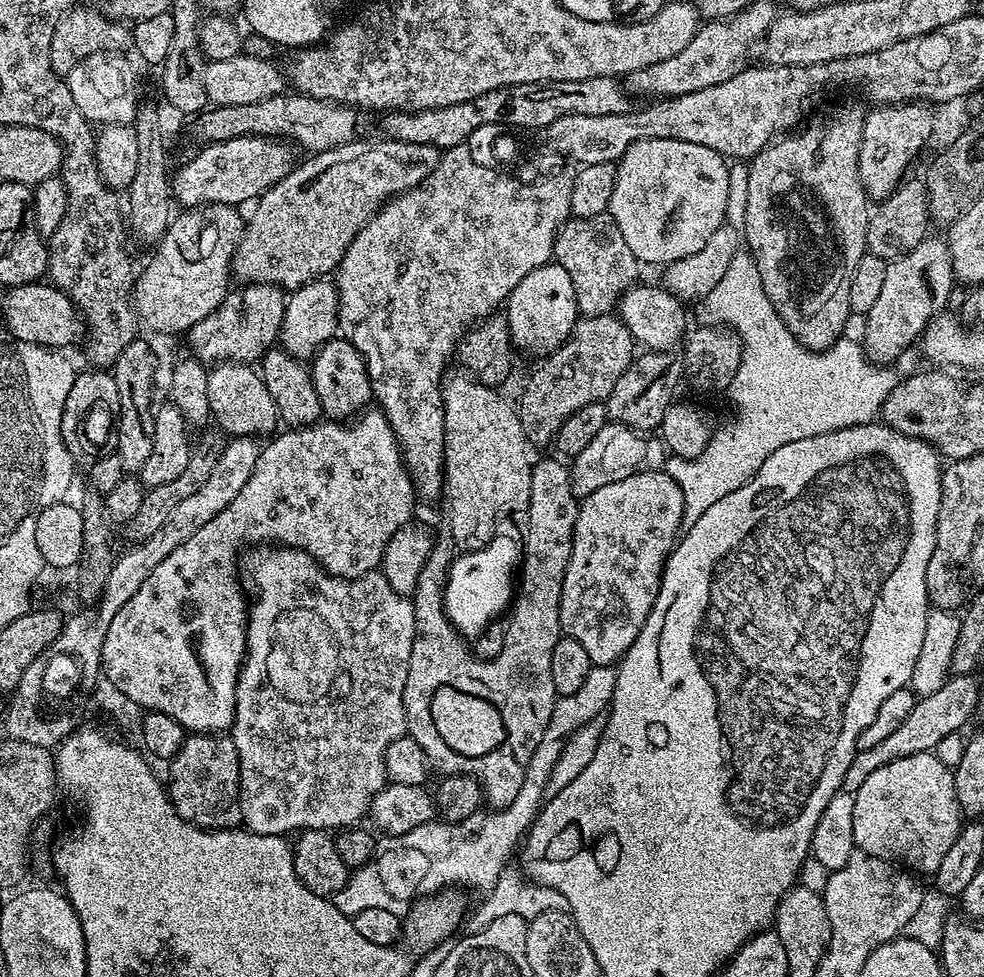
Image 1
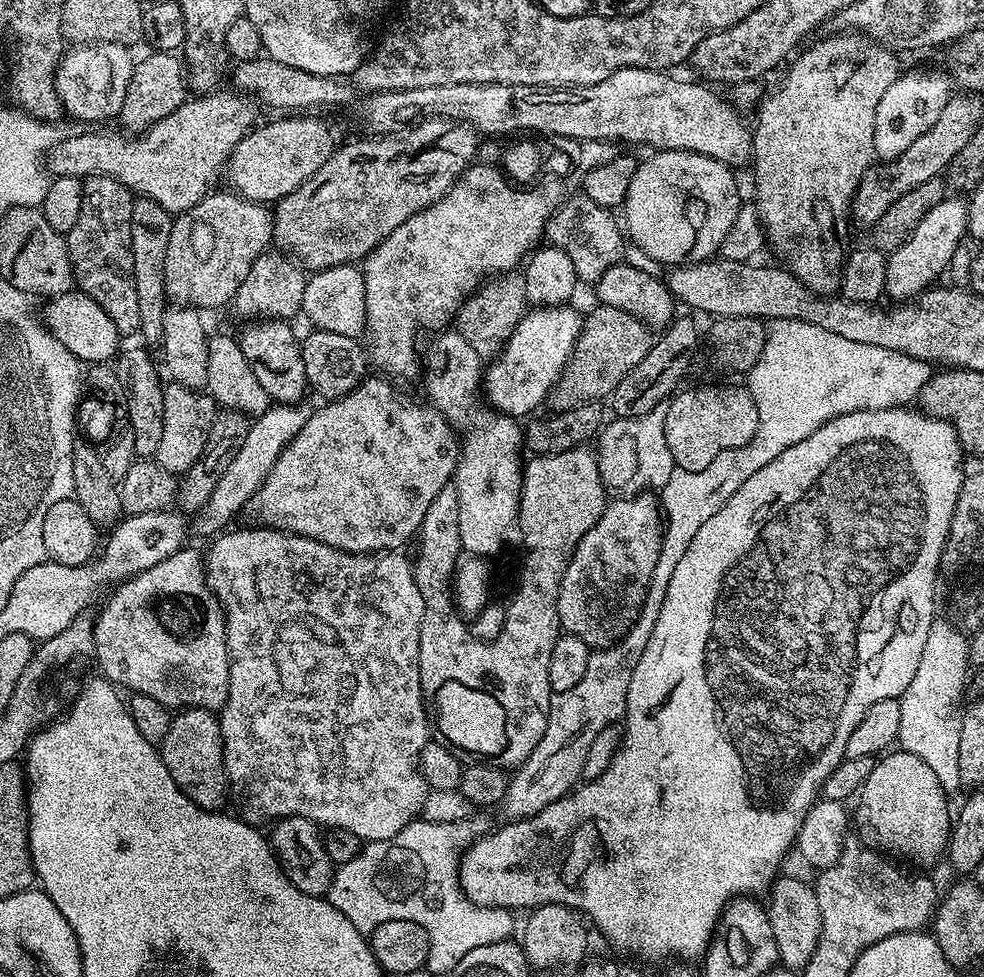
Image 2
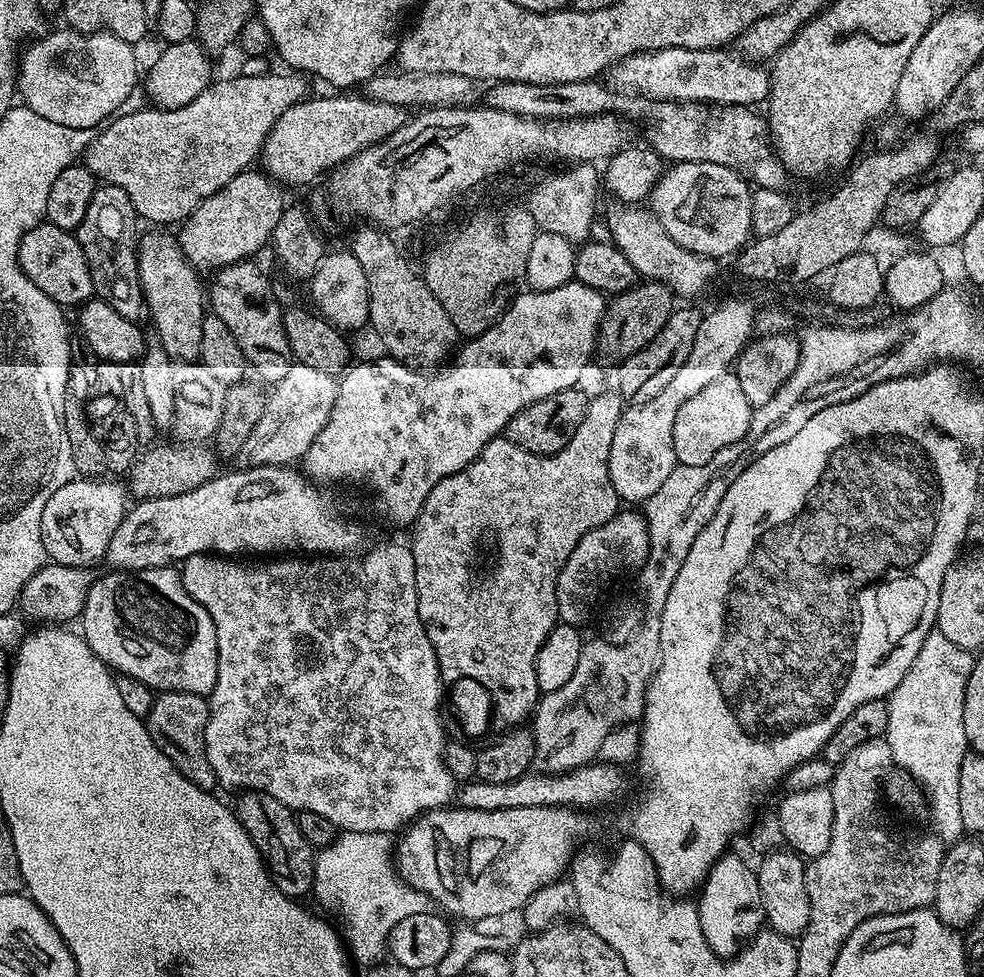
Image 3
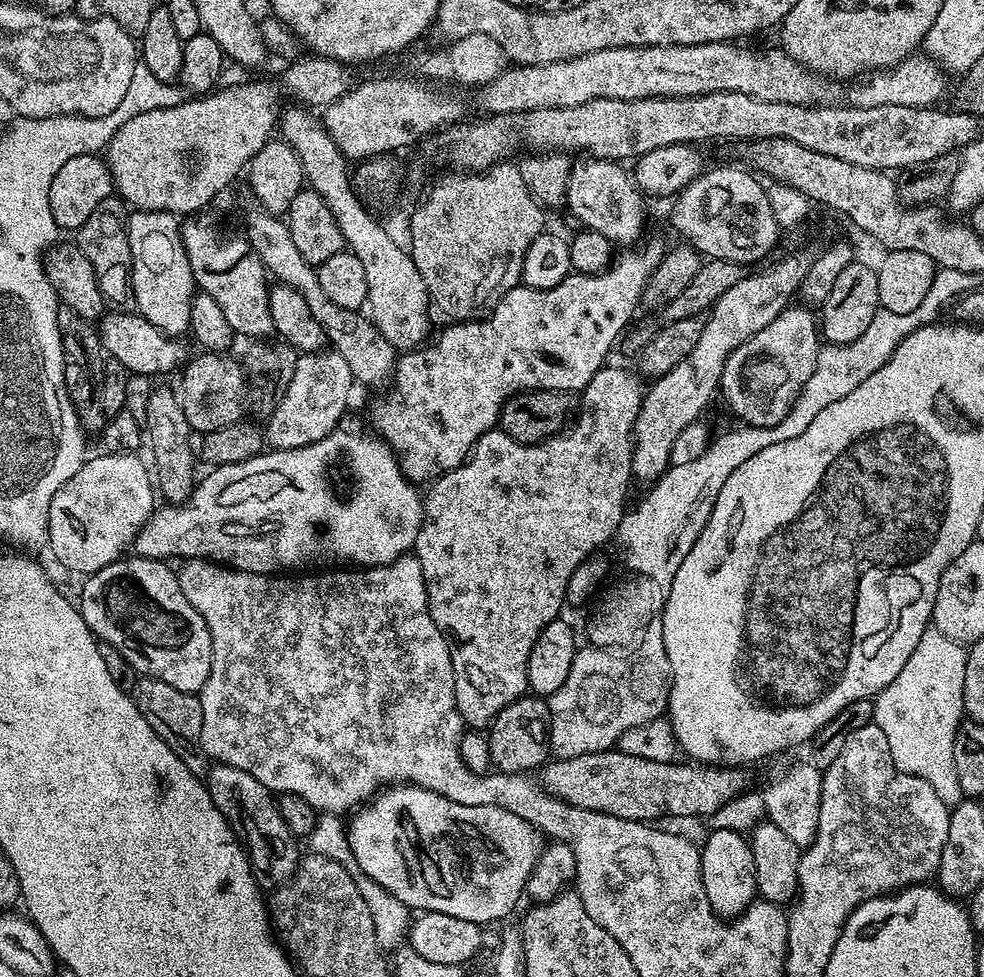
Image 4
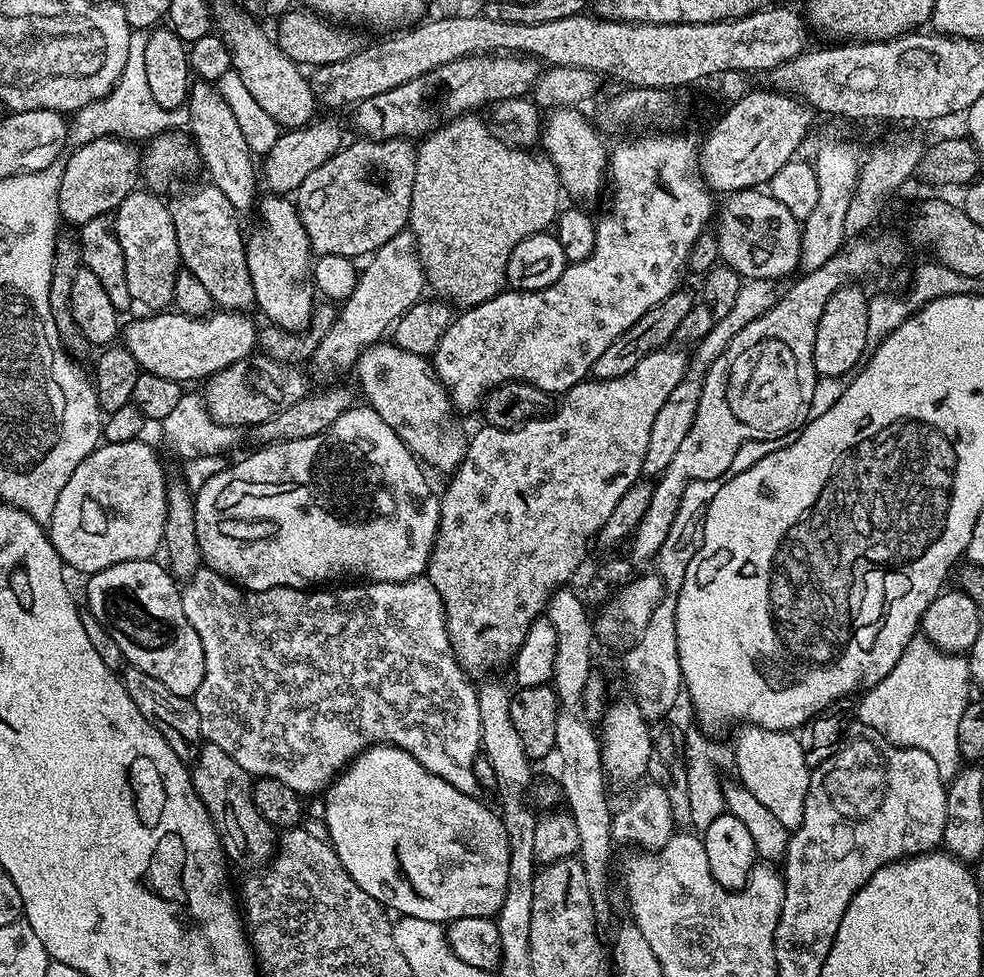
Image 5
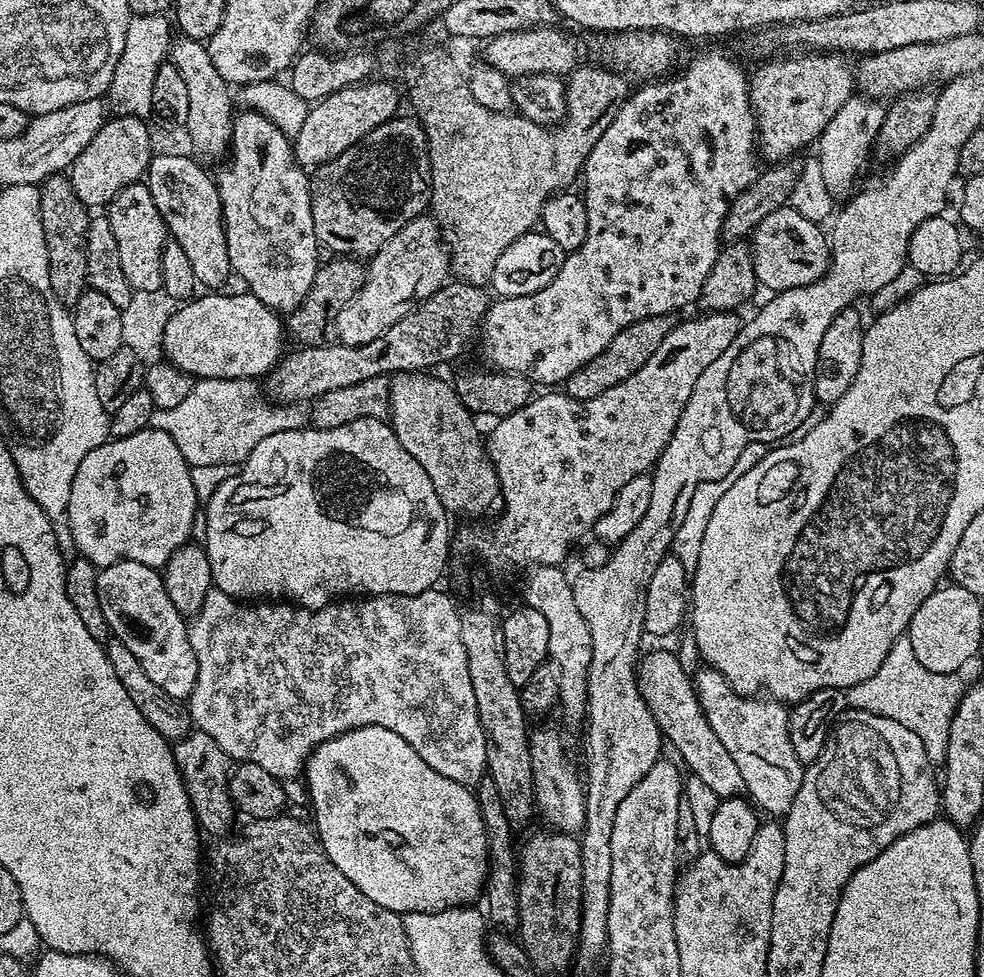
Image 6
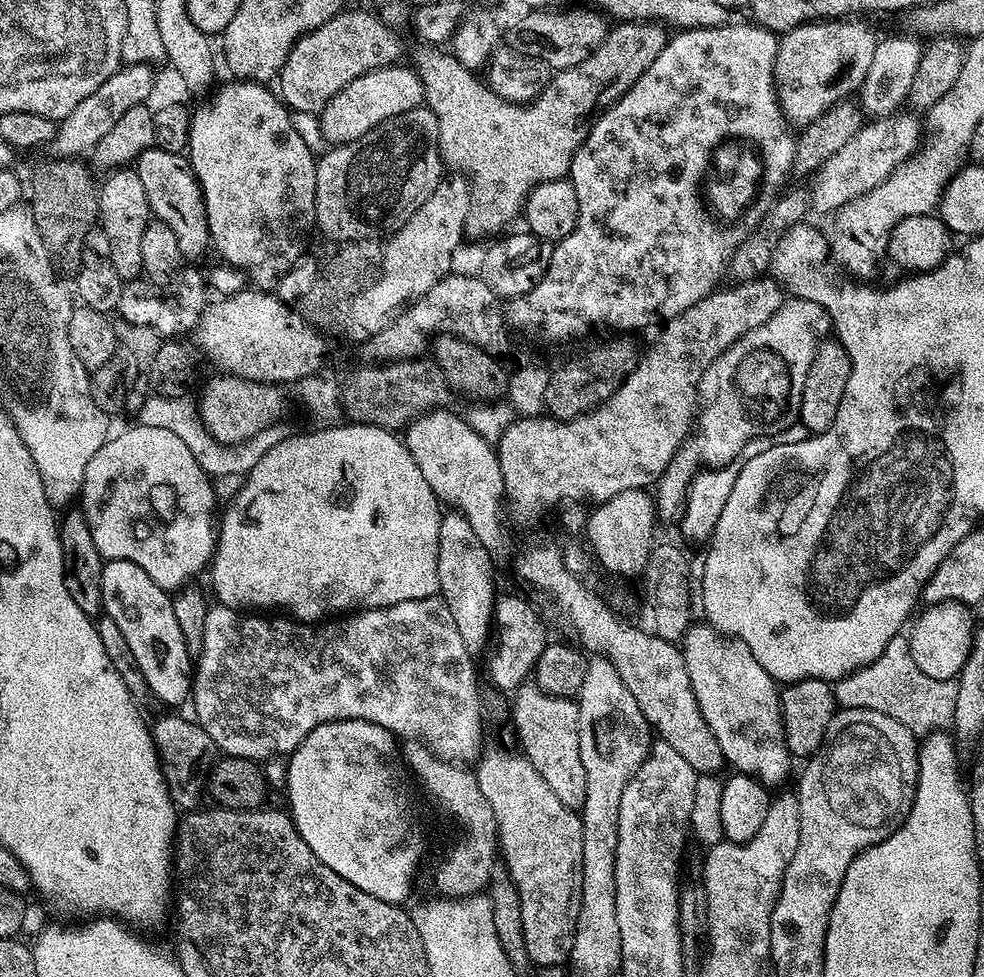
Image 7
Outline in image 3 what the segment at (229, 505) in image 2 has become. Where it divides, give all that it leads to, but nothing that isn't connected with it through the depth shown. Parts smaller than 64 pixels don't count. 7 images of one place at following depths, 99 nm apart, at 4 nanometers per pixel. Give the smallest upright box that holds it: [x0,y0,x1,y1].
[239,362,338,468]

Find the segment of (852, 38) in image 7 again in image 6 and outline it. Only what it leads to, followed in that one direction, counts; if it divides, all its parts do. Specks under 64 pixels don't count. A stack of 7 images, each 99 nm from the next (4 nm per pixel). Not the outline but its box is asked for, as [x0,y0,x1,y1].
[748,52,854,162]

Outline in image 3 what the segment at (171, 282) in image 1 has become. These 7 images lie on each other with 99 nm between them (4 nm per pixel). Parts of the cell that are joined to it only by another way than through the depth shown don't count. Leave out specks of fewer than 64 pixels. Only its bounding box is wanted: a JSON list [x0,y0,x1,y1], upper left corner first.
[178,170,286,273]

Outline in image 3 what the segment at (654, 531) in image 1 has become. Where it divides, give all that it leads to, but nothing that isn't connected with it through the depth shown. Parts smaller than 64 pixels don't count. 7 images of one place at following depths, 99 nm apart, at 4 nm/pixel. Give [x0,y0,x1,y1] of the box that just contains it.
[556,511,650,626]

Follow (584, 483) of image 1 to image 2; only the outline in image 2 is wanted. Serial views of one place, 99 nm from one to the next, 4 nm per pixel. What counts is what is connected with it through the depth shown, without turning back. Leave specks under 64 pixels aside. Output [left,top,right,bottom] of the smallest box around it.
[594,407,674,490]

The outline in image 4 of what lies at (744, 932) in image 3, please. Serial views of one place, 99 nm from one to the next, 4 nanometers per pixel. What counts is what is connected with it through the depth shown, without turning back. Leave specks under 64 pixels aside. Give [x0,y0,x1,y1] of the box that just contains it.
[700,828,758,916]

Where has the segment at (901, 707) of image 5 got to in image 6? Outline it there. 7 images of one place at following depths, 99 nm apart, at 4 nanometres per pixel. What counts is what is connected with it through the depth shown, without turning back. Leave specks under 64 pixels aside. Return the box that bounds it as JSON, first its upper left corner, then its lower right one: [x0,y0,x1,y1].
[847,635,966,762]

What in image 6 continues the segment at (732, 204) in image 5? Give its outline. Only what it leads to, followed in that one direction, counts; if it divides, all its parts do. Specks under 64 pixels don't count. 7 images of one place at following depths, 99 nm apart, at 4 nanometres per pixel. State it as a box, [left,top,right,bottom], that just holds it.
[750,206,830,293]

